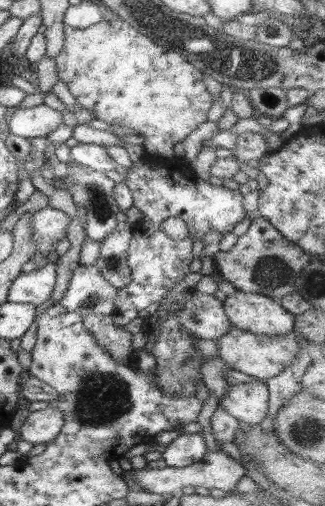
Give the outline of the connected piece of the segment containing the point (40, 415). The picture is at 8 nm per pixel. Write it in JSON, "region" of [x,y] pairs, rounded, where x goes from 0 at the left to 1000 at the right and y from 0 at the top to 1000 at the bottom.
{"region":[[[151,802],[89,816],[58,856],[74,872],[105,879],[138,877],[166,870],[188,856],[197,826],[182,806]]]}

